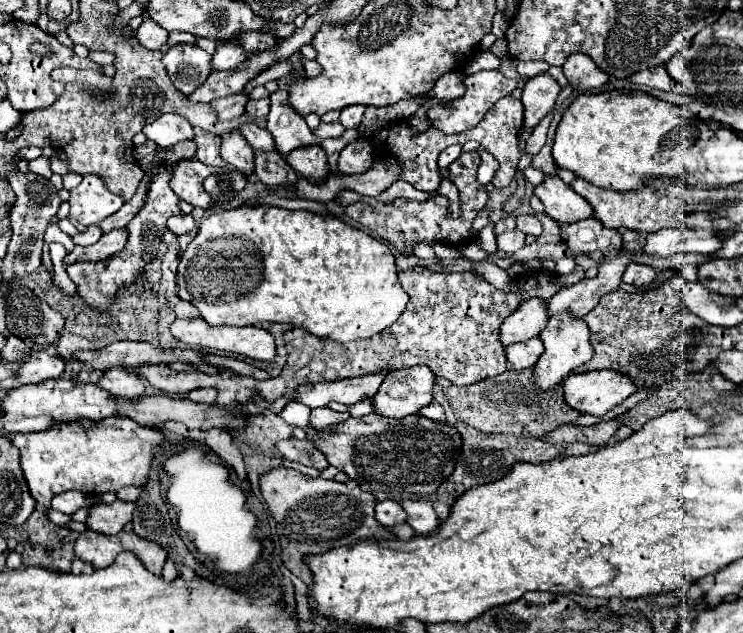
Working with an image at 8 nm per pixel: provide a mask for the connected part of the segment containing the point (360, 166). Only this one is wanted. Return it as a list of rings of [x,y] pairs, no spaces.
[[[357,138],[355,142],[343,148],[337,162],[337,170],[343,174],[363,174],[365,170],[371,168],[373,160],[375,160],[375,150],[371,150],[371,142],[367,138]]]

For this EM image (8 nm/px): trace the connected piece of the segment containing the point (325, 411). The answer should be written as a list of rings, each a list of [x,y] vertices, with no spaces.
[[[315,408],[311,410],[311,426],[315,426],[317,430],[327,430],[327,432],[333,432],[333,426],[337,424],[343,424],[345,420],[349,420],[349,412],[345,414],[339,414],[339,412],[333,412],[331,408]]]

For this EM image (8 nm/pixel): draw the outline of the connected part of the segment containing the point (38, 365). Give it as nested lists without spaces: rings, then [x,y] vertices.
[[[35,350],[27,364],[17,370],[21,384],[39,384],[45,380],[59,380],[65,372],[65,360],[47,350]]]

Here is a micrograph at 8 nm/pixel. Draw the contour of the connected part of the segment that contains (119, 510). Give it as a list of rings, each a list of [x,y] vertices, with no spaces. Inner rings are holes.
[[[115,500],[113,504],[95,504],[87,518],[87,528],[101,534],[119,534],[127,522],[131,522],[135,502]]]

